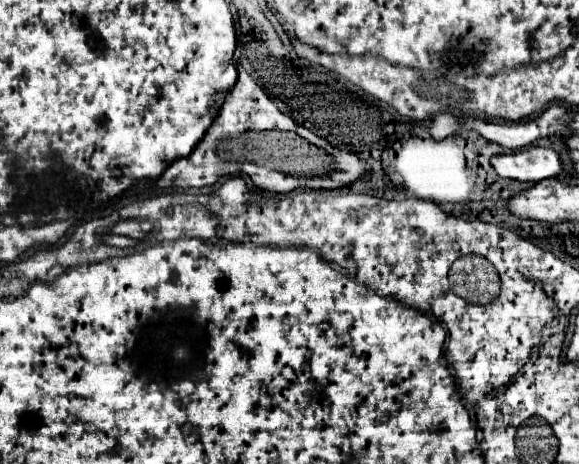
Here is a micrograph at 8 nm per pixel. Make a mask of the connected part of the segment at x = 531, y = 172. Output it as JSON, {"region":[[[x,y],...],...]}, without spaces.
{"region":[[[530,147],[526,151],[492,157],[492,167],[500,177],[526,183],[540,183],[562,173],[560,155],[554,149],[546,147]]]}

